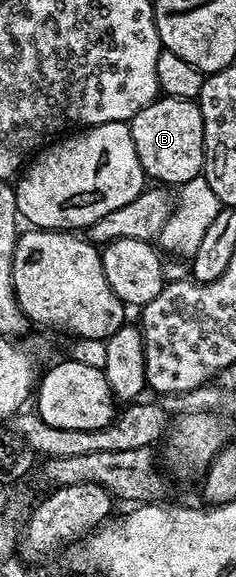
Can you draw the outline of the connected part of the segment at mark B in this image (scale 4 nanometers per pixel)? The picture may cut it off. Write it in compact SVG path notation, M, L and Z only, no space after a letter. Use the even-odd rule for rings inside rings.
M161 95L130 121L134 150L138 150L145 177L160 186L179 186L204 171L204 127L196 100Z

